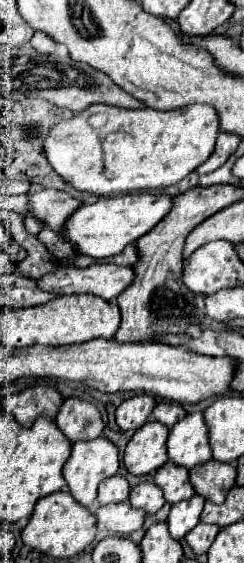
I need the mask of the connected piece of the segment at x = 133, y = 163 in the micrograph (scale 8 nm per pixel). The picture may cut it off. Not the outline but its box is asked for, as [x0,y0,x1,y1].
[45,105,219,195]

